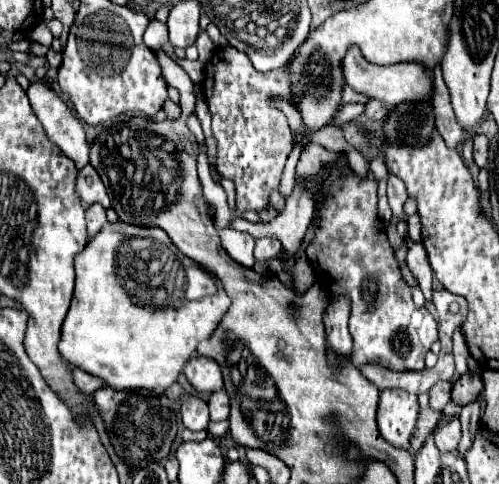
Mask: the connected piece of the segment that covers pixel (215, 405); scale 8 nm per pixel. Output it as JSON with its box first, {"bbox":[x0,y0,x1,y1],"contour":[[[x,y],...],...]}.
{"bbox":[208,389,230,421],"contour":[[[224,389],[214,391],[208,399],[208,407],[210,407],[210,419],[212,421],[224,421],[228,419],[230,413],[230,401],[228,401],[228,393]]]}

